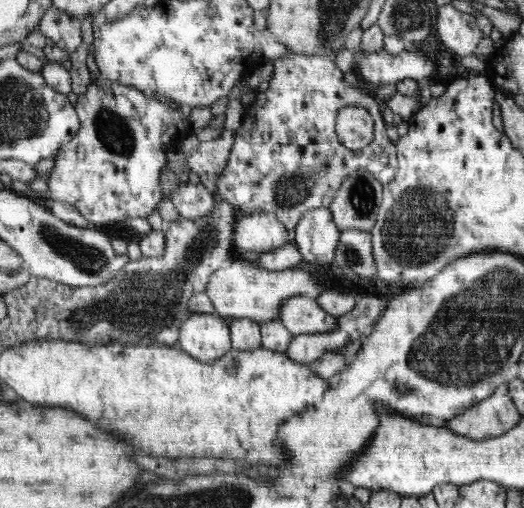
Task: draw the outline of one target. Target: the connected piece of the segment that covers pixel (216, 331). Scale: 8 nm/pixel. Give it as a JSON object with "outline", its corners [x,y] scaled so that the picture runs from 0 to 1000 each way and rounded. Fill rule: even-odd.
{"outline":[[[366,618],[344,640],[340,673],[359,699],[399,717],[439,691],[439,642],[412,618]]]}

